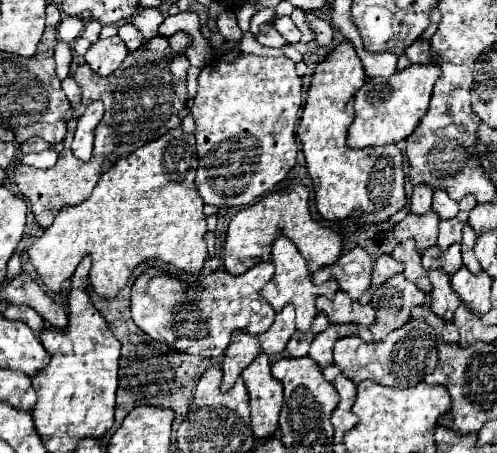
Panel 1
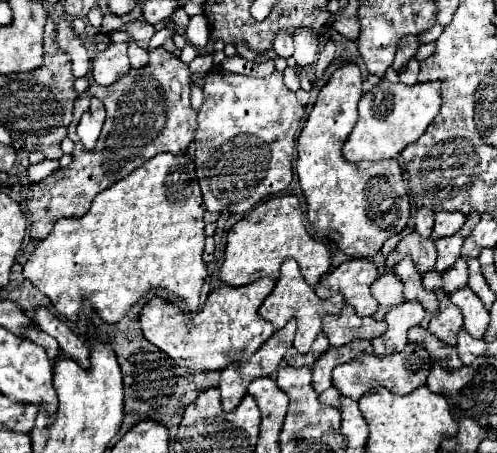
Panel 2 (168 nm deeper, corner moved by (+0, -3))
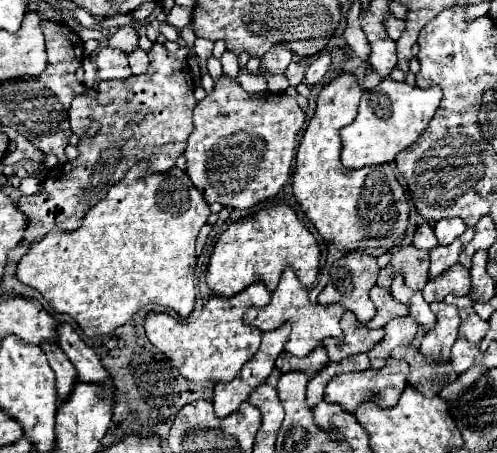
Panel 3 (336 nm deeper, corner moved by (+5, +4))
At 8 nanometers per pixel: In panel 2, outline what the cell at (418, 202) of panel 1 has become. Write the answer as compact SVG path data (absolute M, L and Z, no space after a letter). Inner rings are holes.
M417 208L415 210L415 230L423 238L429 238L433 234L433 216L429 214L429 208Z

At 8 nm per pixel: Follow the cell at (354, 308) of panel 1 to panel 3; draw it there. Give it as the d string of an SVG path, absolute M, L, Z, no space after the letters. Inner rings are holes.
M344 311L340 327L344 331L342 343L334 345L334 349L328 345L328 357L332 361L342 361L354 353L366 353L384 337L384 329L368 329L354 317L352 311Z

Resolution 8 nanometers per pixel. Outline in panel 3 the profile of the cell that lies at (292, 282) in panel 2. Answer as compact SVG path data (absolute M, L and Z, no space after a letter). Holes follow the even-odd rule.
M292 267L284 269L278 287L272 293L270 303L264 309L248 309L244 313L244 321L258 327L260 331L272 331L276 327L280 327L282 323L290 321L292 325L292 335L290 341L286 343L286 351L296 355L296 357L304 357L308 355L324 337L338 337L342 339L342 329L338 325L340 317L342 317L344 309L342 305L320 305L320 303L310 303L308 299L308 289L298 281L298 277L294 275Z

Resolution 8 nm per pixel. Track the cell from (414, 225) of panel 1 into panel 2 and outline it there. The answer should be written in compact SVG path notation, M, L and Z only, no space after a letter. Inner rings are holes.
M411 232L407 236L401 238L401 242L397 244L397 248L389 254L389 258L385 260L385 268L387 272L393 272L393 268L397 266L397 262L401 262L405 256L409 256L419 274L425 274L429 270L435 268L435 242L433 238L421 238L417 232Z

